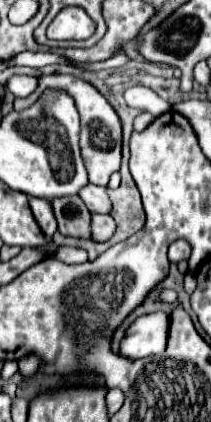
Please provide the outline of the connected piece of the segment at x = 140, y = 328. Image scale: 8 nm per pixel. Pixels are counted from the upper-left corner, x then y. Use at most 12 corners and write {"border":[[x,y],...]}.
{"border":[[157,311],[129,325],[119,355],[141,359],[167,345],[167,313]]}

